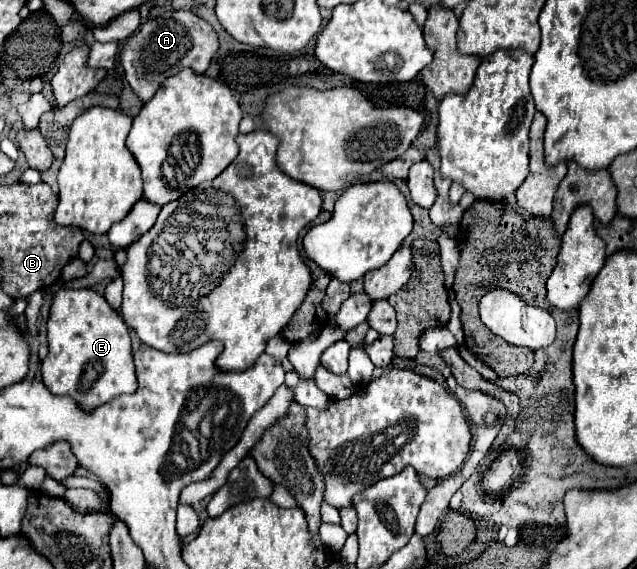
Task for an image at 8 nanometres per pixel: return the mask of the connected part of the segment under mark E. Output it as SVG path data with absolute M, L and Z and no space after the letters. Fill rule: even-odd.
M55 284L49 288L49 292L53 298L51 314L49 314L49 322L47 322L49 354L41 362L43 384L49 388L49 392L71 396L85 410L93 410L119 394L133 394L137 390L137 378L135 378L129 328L123 322L123 318L95 290L89 290L89 288L71 290L71 288L63 288L61 284Z

